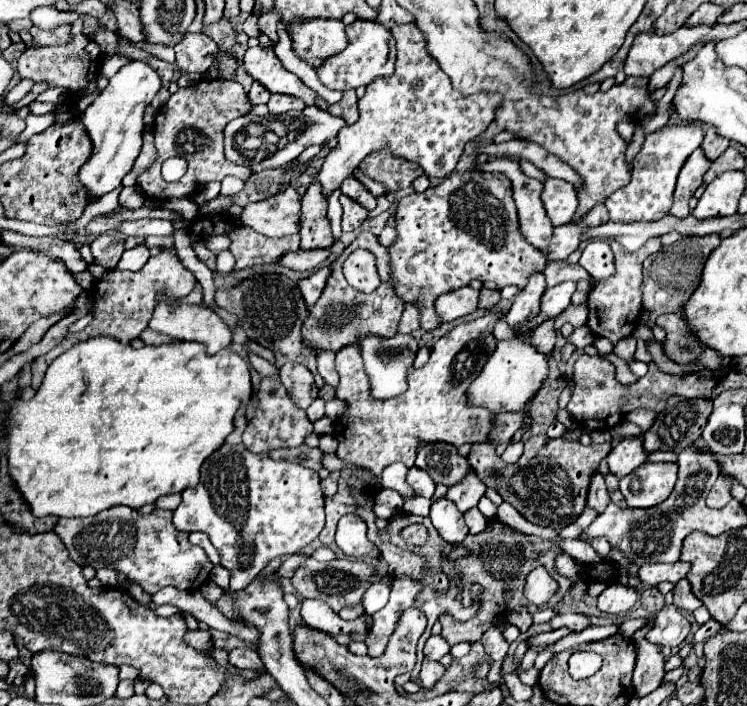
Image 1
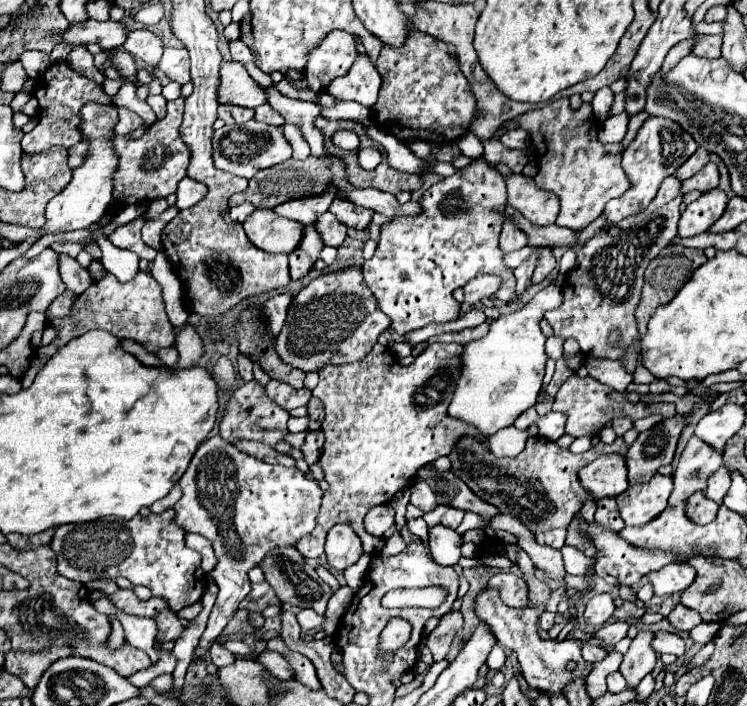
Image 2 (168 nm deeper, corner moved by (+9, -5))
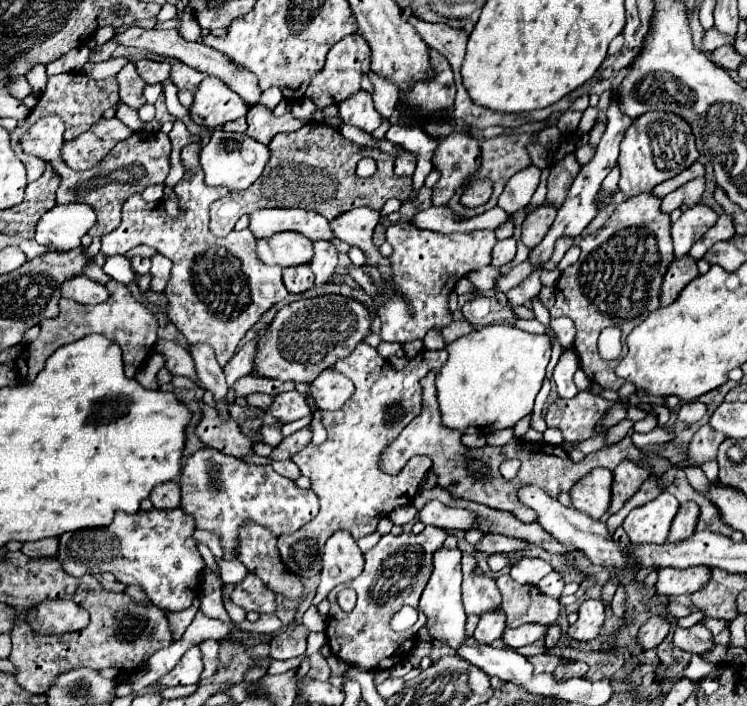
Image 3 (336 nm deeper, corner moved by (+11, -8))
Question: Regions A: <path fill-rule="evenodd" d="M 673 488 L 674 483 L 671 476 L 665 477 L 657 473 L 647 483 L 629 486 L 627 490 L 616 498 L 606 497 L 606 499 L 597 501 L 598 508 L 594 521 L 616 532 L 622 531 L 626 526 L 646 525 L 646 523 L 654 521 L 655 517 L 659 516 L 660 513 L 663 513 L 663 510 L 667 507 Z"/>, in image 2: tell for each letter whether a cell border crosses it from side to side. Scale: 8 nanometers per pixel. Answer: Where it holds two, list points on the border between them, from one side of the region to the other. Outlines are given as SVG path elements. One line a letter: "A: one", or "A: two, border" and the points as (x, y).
A: two, border (616, 498), (615, 502), (618, 506), (619, 515), (625, 526)

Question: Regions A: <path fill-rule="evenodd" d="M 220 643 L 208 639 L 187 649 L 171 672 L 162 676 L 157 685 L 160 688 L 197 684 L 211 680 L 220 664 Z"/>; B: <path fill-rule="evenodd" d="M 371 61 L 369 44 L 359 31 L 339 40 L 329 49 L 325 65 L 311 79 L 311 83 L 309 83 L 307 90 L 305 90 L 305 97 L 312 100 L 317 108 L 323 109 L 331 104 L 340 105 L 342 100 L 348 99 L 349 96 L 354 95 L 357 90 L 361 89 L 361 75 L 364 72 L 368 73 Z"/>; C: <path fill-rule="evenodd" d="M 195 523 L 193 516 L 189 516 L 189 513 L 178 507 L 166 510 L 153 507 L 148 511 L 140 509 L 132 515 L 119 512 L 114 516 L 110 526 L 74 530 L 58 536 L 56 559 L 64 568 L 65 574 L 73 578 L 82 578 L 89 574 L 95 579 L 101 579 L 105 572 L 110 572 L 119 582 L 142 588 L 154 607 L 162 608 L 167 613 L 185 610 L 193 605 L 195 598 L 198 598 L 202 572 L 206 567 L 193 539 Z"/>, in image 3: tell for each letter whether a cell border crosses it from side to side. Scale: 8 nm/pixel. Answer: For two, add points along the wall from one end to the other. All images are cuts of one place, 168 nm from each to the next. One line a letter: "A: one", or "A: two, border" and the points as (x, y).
A: two, border (200, 644), (199, 649), (203, 664), (199, 676), (201, 679)
B: one
C: one

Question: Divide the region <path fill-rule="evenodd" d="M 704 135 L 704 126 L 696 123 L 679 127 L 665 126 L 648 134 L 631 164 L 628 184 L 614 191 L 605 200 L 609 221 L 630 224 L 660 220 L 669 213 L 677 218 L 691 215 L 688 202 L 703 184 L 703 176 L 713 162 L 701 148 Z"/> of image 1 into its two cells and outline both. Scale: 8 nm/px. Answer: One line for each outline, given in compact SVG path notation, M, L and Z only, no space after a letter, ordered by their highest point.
M696 123L679 125L679 127L665 126L661 130L648 134L631 164L631 178L628 184L614 191L605 200L609 221L630 224L660 220L669 214L680 170L690 154L701 147L704 135L704 126Z
M701 147L696 148L690 154L678 175L672 209L669 211L670 215L677 216L677 218L686 218L691 215L688 202L693 197L696 189L703 184L703 176L712 162L713 160L706 157L704 149Z

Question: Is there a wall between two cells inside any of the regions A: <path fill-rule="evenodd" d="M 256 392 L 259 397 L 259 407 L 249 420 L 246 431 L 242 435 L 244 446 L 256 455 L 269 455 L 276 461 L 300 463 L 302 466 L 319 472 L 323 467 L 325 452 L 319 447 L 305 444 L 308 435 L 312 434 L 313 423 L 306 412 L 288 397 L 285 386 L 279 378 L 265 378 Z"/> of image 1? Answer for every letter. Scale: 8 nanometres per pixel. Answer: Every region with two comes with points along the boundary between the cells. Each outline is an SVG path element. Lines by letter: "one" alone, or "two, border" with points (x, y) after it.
A: two, border (304, 443), (289, 448), (277, 448), (269, 455)

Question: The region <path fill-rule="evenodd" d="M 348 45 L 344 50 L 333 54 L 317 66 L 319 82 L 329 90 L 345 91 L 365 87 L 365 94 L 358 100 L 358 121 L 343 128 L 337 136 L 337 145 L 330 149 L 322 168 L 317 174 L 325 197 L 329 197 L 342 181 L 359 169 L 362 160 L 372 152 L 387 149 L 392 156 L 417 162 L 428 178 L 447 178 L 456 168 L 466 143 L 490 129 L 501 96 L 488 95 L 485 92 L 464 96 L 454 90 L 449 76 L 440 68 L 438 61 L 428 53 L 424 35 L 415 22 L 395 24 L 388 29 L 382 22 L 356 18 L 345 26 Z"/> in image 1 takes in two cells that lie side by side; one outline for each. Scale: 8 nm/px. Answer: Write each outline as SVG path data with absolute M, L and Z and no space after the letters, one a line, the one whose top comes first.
M356 18L354 22L345 26L348 45L344 50L333 54L317 66L316 75L319 82L329 90L345 91L368 86L376 77L387 77L394 73L395 68L395 39L391 29L376 20L362 20Z
M415 22L395 24L391 28L395 39L394 73L387 77L376 77L368 86L365 94L358 100L358 121L343 128L337 136L337 145L330 149L322 168L317 174L325 197L329 197L336 188L341 187L342 181L353 175L359 169L362 160L372 152L387 149L392 156L417 162L428 178L447 178L456 168L466 143L475 141L476 137L490 129L497 105L501 96L488 95L485 92L464 96L454 90L449 76L440 68L438 61L428 53L424 35L416 27Z

